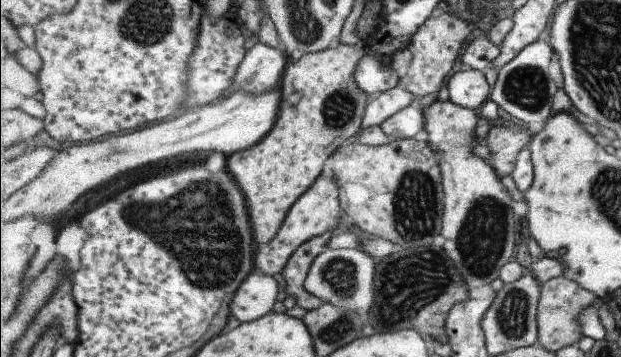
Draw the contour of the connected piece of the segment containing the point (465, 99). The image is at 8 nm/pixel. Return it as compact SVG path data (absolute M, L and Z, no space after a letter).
M460 66L448 79L449 101L476 110L491 98L484 71Z

